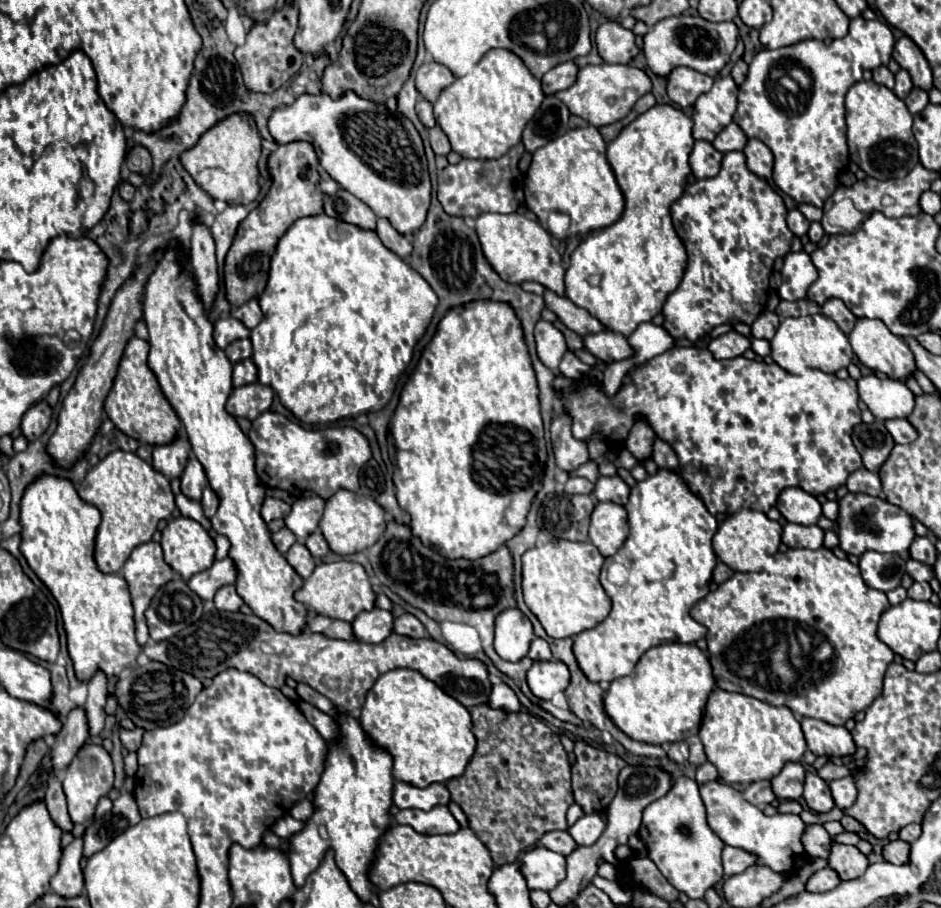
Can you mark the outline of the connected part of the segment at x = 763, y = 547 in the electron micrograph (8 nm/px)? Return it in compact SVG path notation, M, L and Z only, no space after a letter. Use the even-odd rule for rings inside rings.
M739 510L729 516L713 536L713 548L717 558L735 572L761 572L765 558L773 556L781 544L781 526L775 520L769 520L763 512Z

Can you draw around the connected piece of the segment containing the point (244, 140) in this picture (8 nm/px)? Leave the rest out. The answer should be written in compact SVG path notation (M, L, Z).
M231 114L209 128L195 148L189 148L181 156L183 168L191 178L211 196L225 202L249 204L259 194L259 170L257 160L261 156L261 136L251 116Z

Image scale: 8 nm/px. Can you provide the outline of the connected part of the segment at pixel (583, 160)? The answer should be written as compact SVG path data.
M585 126L567 130L563 136L533 152L533 160L525 176L525 202L539 218L541 226L547 226L547 216L551 212L563 212L571 218L567 236L599 230L619 220L625 208L625 198L607 162L605 148L607 146L599 130L595 126Z

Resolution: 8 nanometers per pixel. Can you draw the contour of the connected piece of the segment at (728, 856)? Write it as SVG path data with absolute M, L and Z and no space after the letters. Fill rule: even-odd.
M725 846L721 858L723 858L723 870L727 876L741 874L745 872L745 868L755 864L755 856L751 856L751 852L743 852L741 848L731 848L731 846Z

